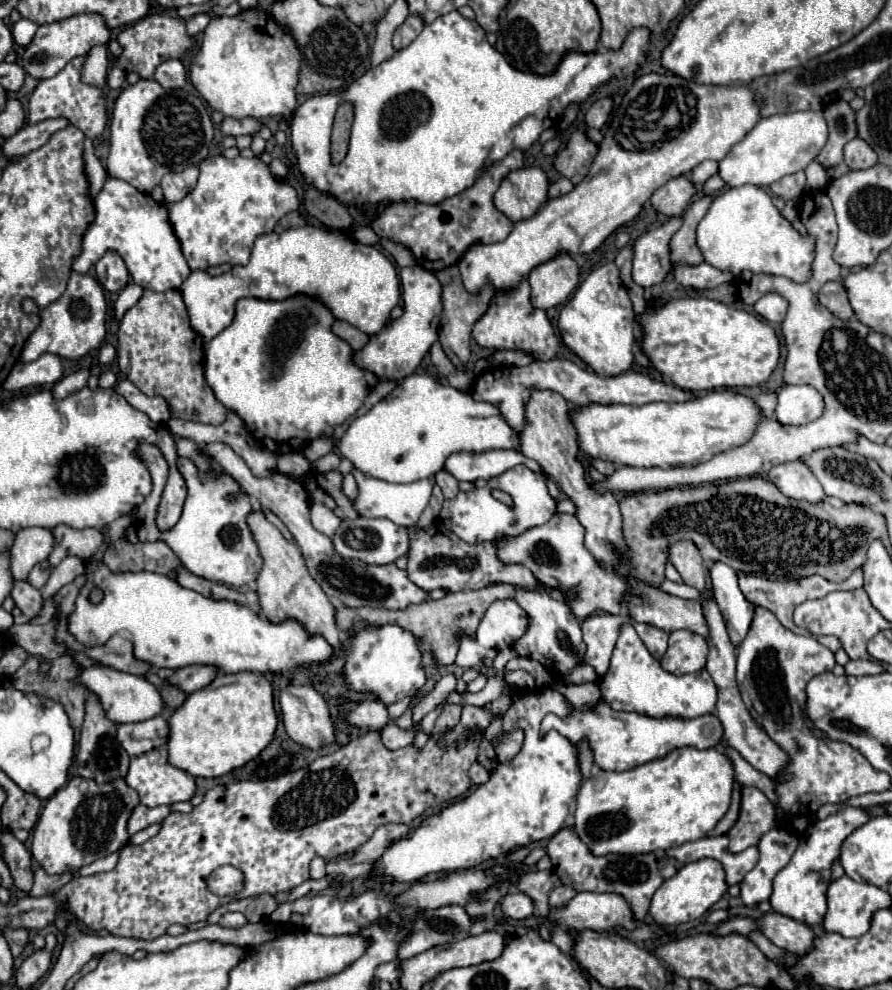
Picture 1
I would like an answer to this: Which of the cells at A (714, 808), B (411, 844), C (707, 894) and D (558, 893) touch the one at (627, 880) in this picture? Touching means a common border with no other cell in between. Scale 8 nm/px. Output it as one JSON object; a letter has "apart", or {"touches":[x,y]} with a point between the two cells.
{"A":{"touches":[608,853]},"B":{"touches":[555,832]},"C":{"touches":[656,890]},"D":{"touches":[569,886]}}

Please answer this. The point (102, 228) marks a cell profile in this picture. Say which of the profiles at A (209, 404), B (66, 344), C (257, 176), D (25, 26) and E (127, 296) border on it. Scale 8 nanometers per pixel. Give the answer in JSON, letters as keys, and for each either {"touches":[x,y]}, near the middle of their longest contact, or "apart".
{"A":{"touches":[161,292]},"B":{"touches":[81,272]},"C":{"touches":[176,238]},"D":"apart","E":{"touches":[137,284]}}

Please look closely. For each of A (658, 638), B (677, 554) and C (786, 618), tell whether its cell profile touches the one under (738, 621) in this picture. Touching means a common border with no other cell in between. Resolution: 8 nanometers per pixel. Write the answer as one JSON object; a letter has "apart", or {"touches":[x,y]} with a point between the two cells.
{"A":"apart","B":{"touches":[708,576]},"C":{"touches":[742,592]}}

